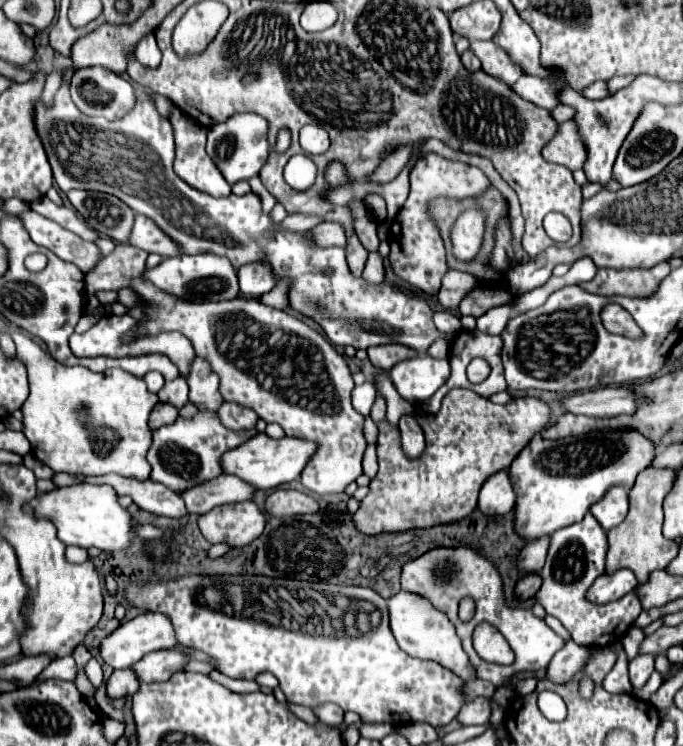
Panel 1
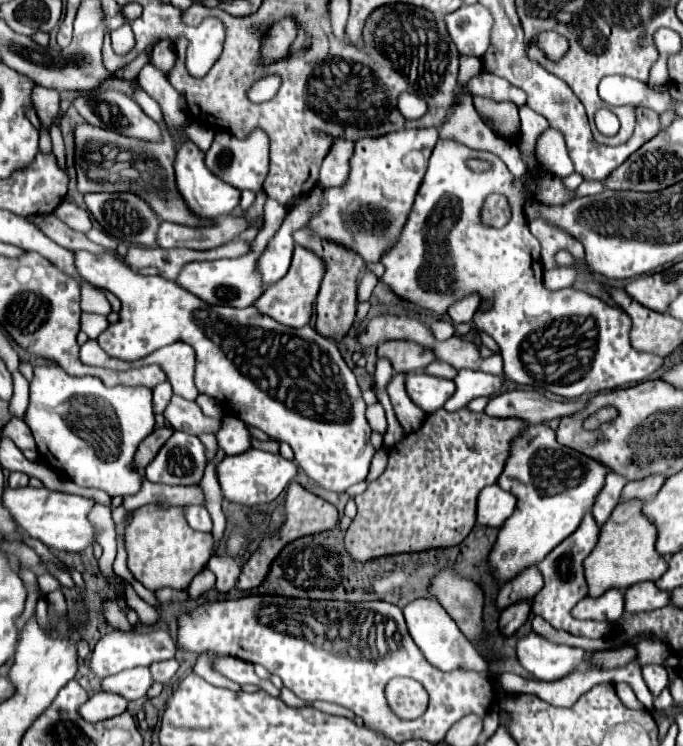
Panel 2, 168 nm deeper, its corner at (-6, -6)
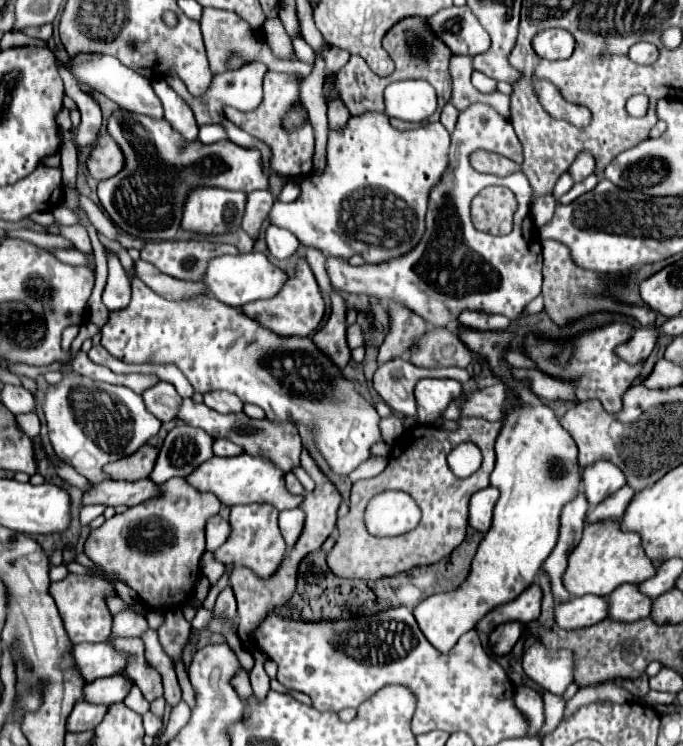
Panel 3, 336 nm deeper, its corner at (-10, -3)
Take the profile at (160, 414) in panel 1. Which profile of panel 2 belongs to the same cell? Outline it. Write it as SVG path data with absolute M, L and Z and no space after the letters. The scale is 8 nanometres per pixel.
M159 428L159 430L153 430L153 432L139 444L139 448L137 448L137 452L135 452L135 460L133 460L131 466L133 466L135 470L143 472L145 466L157 456L159 448L165 444L165 440L167 440L171 434L173 434L171 428Z

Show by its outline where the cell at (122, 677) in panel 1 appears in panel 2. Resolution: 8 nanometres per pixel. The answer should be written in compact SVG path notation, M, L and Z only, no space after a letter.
M97 692L79 708L79 716L87 722L99 722L99 720L107 720L111 716L117 716L123 710L127 710L127 700L119 698L117 694Z

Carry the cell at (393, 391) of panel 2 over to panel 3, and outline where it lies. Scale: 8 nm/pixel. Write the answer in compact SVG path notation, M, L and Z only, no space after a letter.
M393 359L385 365L381 365L375 371L373 387L383 397L383 401L399 415L417 415L417 403L413 397L413 387L419 379L431 378L452 378L465 383L469 381L469 371L459 367L445 367L445 369L421 369L405 359Z

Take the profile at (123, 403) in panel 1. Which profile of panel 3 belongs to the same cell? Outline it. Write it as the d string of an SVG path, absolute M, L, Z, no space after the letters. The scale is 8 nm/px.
M73 371L65 373L57 385L47 387L41 407L53 451L91 483L105 481L103 467L107 463L135 453L161 427L161 421L147 411L141 395L127 387L93 381Z

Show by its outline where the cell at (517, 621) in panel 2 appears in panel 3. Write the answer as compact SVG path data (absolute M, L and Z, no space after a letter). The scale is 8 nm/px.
M509 621L509 623L495 627L493 633L489 635L489 643L491 643L493 653L507 655L513 649L513 645L517 643L517 639L521 637L521 633L523 633L523 623L519 623L519 621Z

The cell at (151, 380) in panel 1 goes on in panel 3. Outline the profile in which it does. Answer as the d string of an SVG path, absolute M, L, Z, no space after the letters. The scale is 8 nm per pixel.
M157 383L153 385L151 389L147 389L143 393L143 399L145 399L145 405L147 409L159 417L163 423L175 419L177 411L179 411L179 405L181 405L181 397L179 393L175 391L175 387L171 383Z

